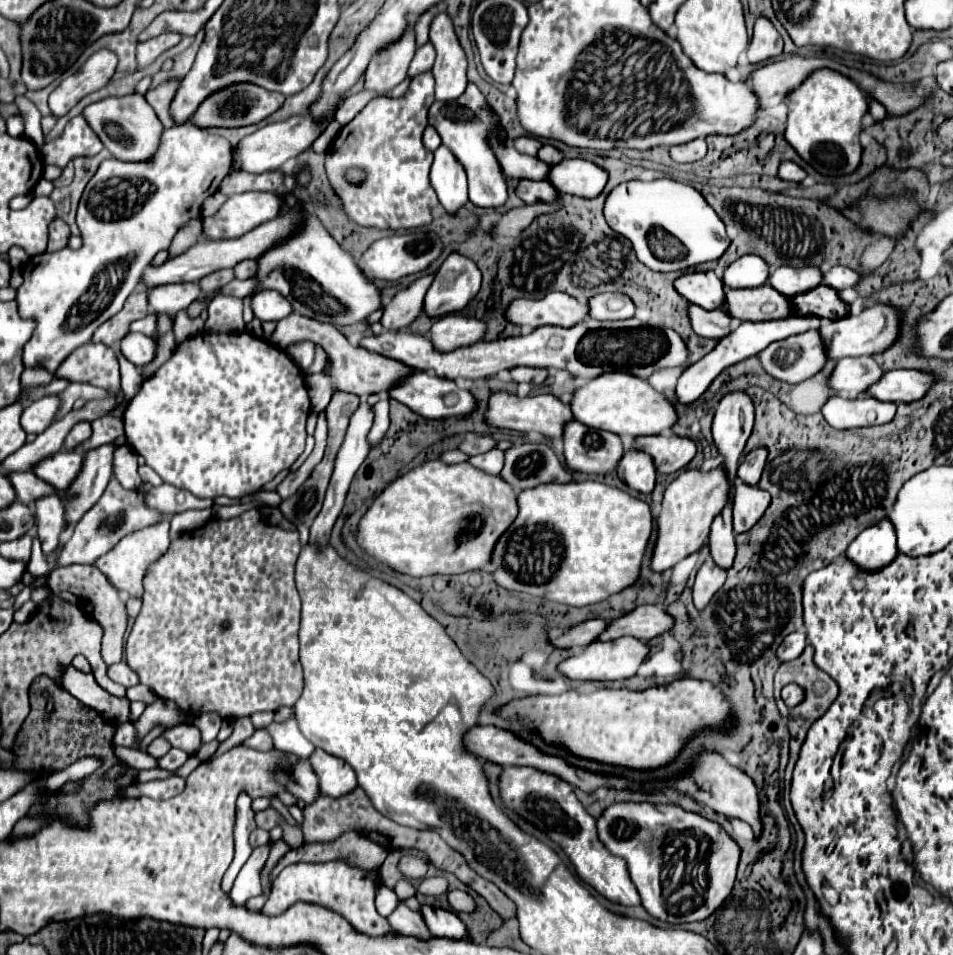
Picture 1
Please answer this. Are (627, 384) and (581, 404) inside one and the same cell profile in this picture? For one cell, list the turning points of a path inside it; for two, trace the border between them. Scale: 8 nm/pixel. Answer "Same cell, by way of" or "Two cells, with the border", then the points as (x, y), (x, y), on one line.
Same cell, by way of (601, 387)

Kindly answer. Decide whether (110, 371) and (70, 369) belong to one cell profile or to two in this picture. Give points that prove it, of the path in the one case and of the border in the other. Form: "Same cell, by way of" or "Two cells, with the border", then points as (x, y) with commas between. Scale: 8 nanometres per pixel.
Same cell, by way of (91, 362)

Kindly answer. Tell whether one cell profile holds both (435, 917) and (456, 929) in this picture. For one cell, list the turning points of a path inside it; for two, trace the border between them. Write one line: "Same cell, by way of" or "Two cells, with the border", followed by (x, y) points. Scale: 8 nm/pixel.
Same cell, by way of (442, 926)

